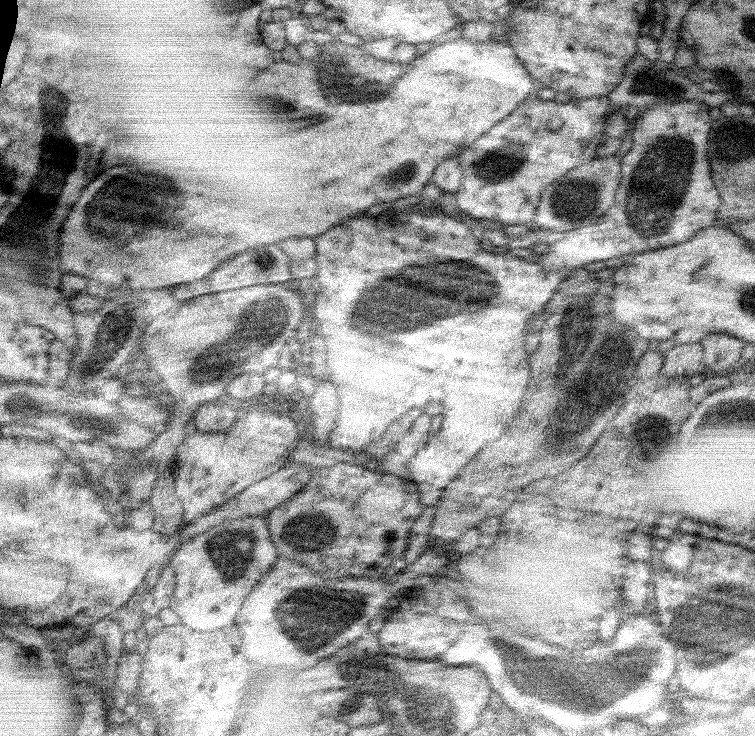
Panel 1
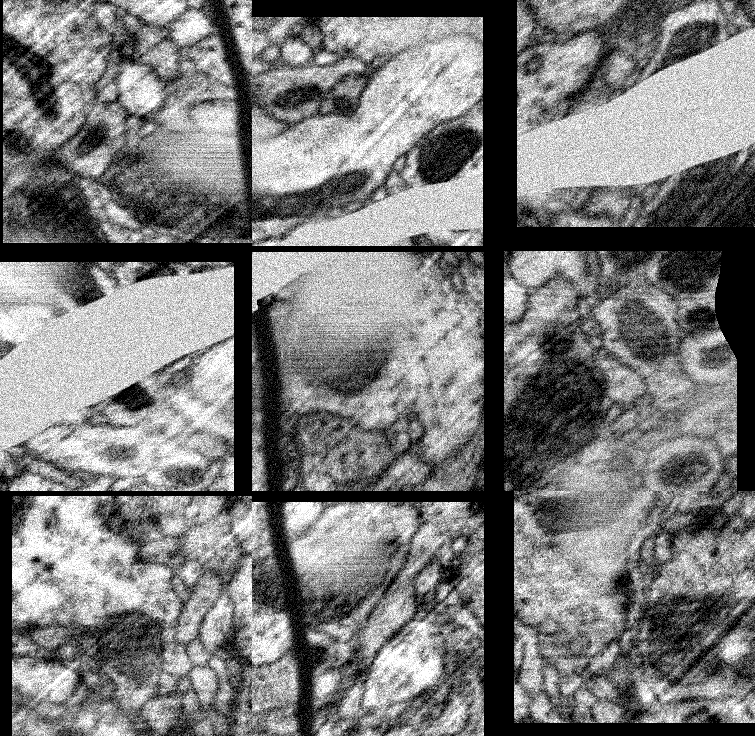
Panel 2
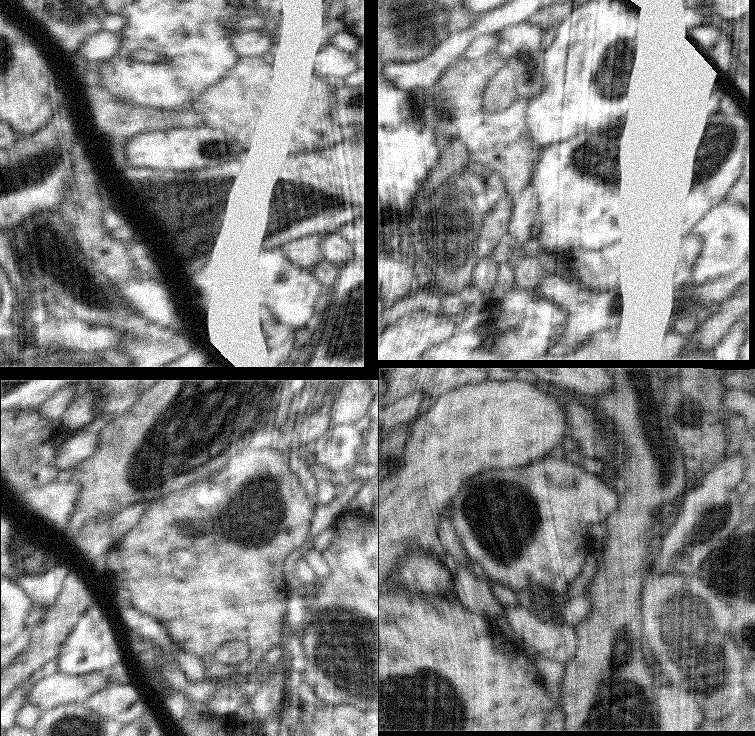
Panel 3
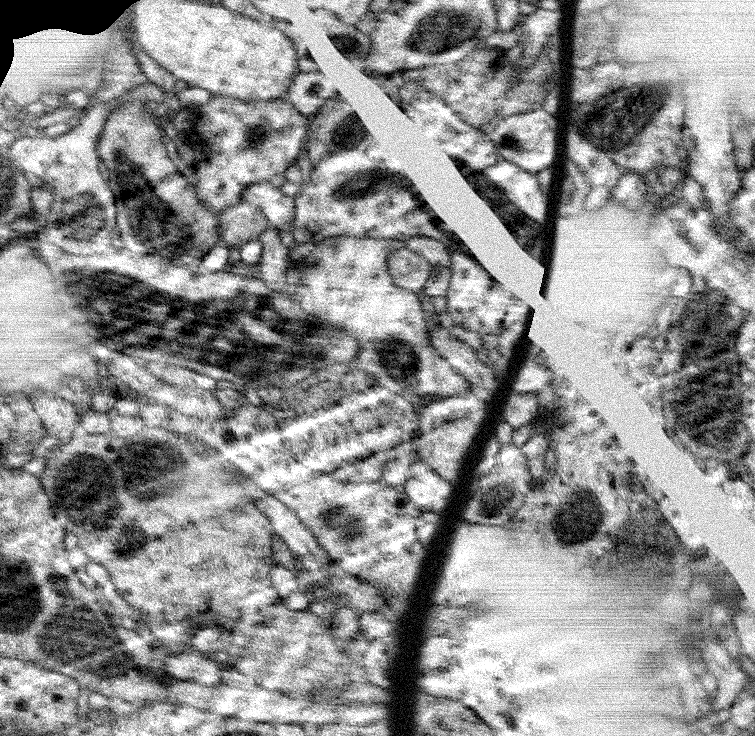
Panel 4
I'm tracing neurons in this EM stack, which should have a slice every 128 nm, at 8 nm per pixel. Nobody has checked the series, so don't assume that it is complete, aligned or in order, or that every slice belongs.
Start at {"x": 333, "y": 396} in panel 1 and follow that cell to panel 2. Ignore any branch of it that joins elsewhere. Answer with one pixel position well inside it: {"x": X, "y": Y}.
{"x": 315, "y": 478}

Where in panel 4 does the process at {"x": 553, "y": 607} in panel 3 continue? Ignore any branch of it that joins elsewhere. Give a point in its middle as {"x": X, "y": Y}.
{"x": 240, "y": 224}

